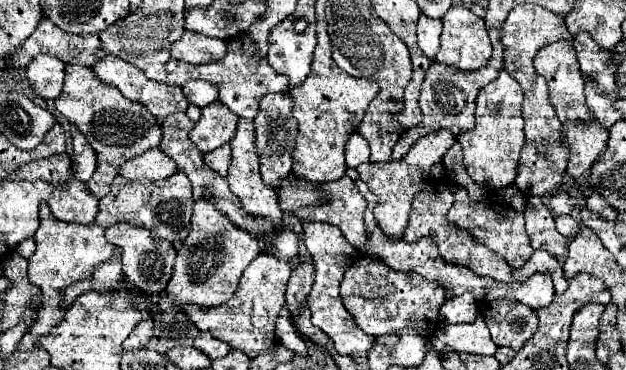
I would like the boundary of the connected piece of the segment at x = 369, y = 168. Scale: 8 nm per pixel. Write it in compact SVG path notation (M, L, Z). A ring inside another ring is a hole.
M447 128L435 130L423 138L419 138L415 144L411 144L409 152L401 160L389 160L389 162L365 162L357 168L361 180L369 186L371 192L379 198L379 204L375 208L375 218L379 226L383 226L383 232L391 236L393 240L403 238L403 232L409 222L409 210L411 200L417 192L421 192L431 182L431 166L441 162L445 152L455 144L455 134Z

